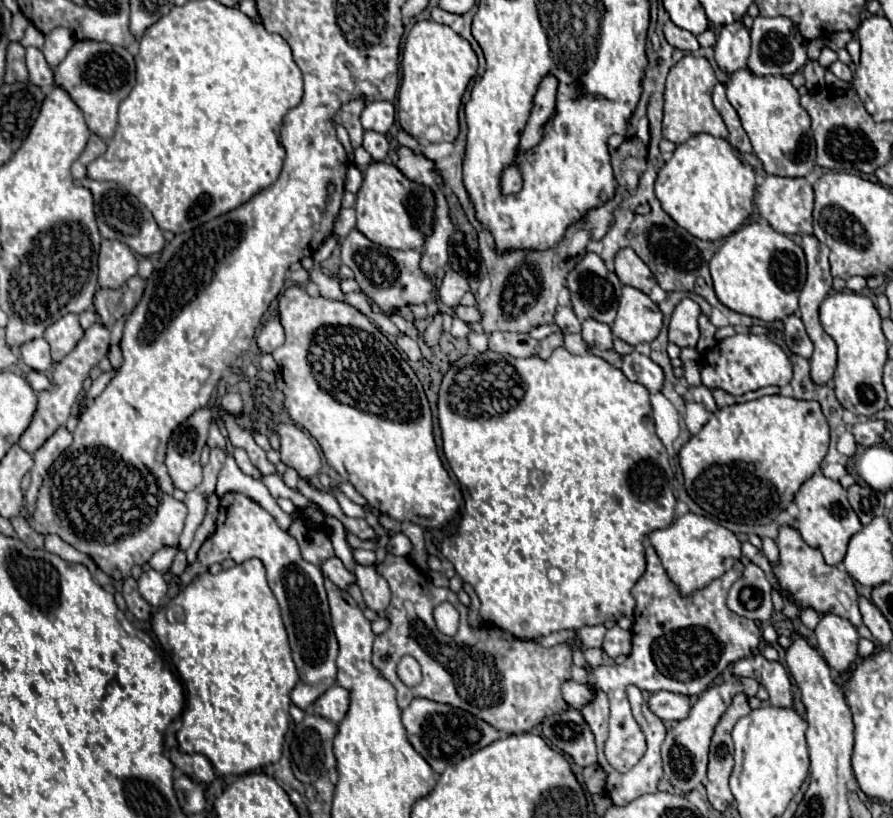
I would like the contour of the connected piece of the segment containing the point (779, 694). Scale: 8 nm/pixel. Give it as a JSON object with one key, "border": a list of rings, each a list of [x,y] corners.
{"border":[[[762,654],[742,658],[734,664],[734,674],[758,680],[770,694],[770,704],[792,706],[790,678],[780,662],[770,662]]]}

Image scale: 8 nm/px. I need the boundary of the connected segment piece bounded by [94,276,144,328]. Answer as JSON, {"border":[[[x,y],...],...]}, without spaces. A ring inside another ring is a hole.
{"border":[[[134,276],[122,288],[98,288],[94,294],[94,310],[100,316],[100,322],[108,328],[116,320],[128,316],[144,292],[144,278]]]}

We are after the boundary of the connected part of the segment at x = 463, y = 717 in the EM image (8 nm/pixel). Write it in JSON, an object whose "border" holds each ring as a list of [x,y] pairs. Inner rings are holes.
{"border":[[[416,698],[410,702],[406,710],[402,710],[402,724],[406,728],[408,742],[438,774],[444,772],[446,764],[454,764],[474,754],[476,750],[492,744],[498,738],[498,732],[490,724],[486,724],[484,720],[478,720],[470,712],[458,710],[450,704],[432,702],[426,698]]]}

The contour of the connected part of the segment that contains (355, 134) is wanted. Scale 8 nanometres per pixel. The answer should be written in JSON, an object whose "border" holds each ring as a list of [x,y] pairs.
{"border":[[[352,100],[348,104],[344,104],[336,116],[334,116],[334,122],[336,124],[342,124],[348,134],[350,134],[350,142],[352,142],[352,148],[358,148],[362,146],[362,136],[364,136],[364,128],[360,124],[360,114],[364,110],[364,100]]]}

